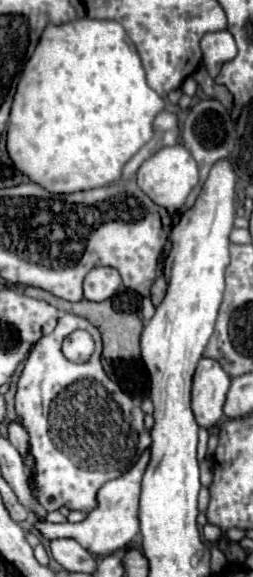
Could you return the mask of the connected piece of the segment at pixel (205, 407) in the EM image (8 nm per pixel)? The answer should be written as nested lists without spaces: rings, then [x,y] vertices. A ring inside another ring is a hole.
[[[202,358],[198,362],[194,384],[192,384],[192,410],[196,422],[204,428],[222,420],[226,394],[232,378],[214,358]]]

